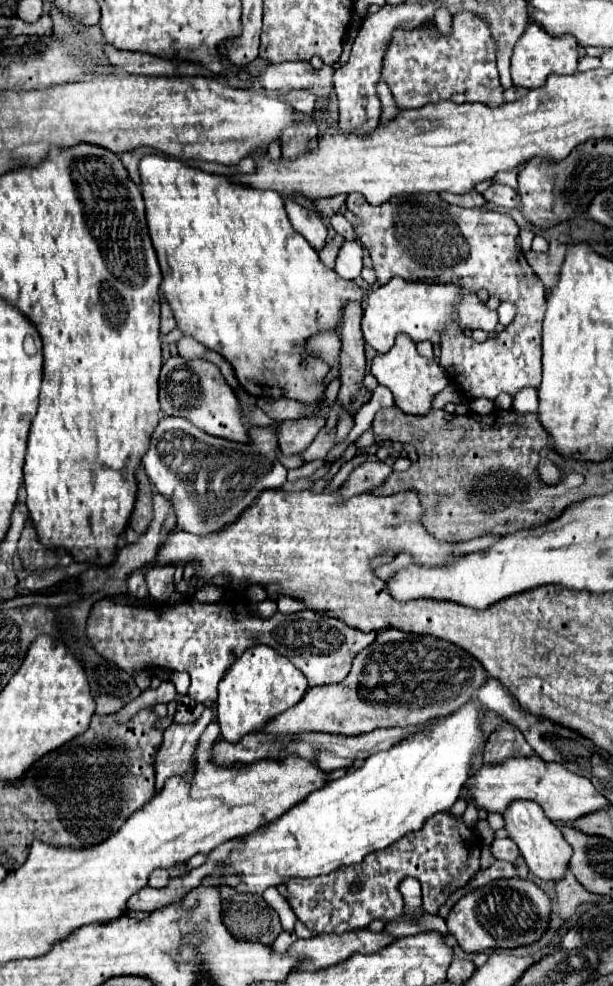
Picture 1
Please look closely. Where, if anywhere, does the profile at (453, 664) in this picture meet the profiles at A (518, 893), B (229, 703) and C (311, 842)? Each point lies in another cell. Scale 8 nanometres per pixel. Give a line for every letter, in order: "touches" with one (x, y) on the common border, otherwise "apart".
A: apart
B: touches (286, 710)
C: touches (456, 709)

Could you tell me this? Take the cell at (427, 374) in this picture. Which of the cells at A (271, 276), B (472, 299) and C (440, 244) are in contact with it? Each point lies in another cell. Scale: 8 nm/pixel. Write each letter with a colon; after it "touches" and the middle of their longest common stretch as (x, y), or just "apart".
A: apart
B: touches (395, 339)
C: touches (445, 372)

